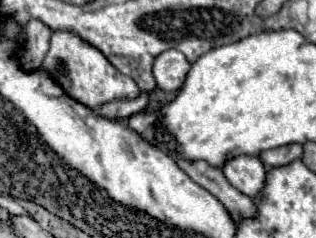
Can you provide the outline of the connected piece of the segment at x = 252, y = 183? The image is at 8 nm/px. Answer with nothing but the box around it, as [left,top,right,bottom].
[222,156,264,196]

